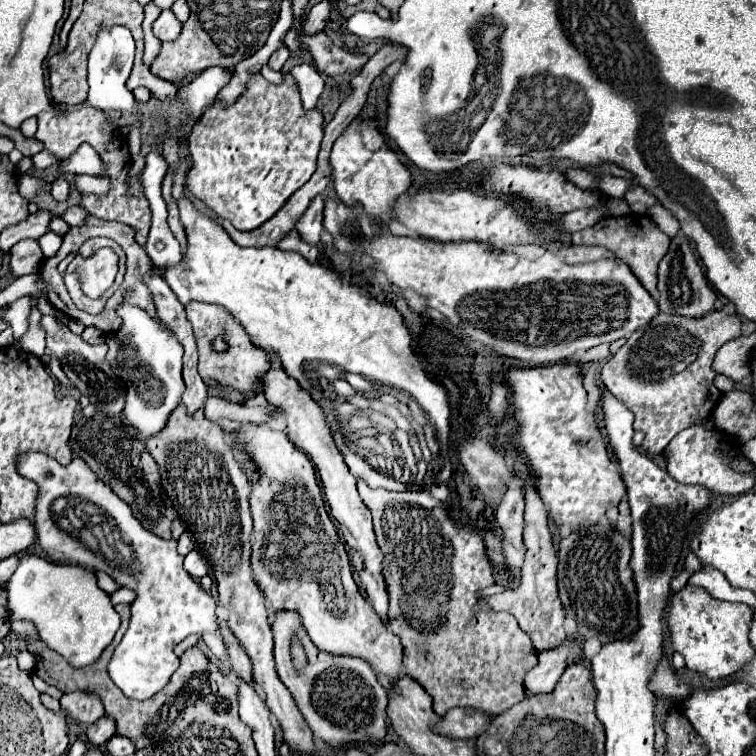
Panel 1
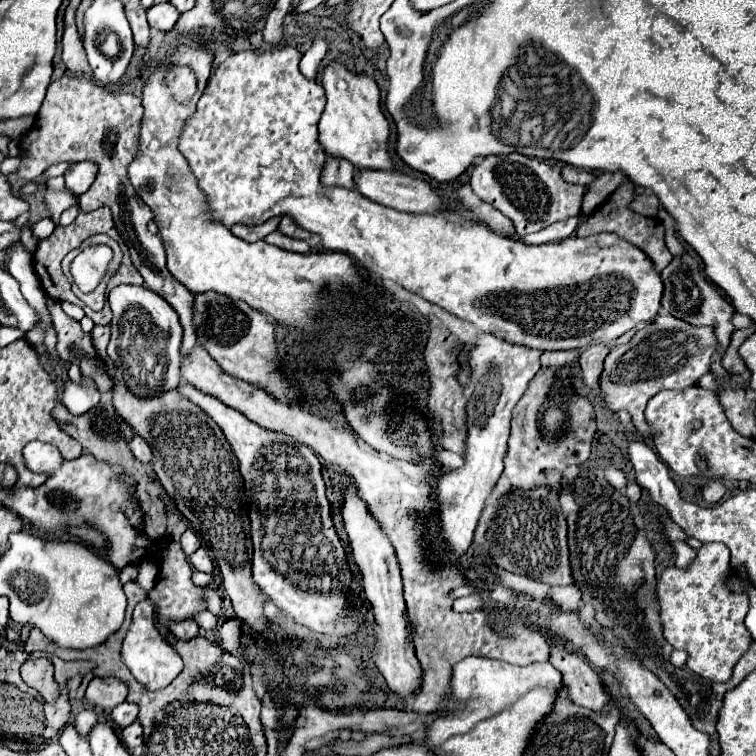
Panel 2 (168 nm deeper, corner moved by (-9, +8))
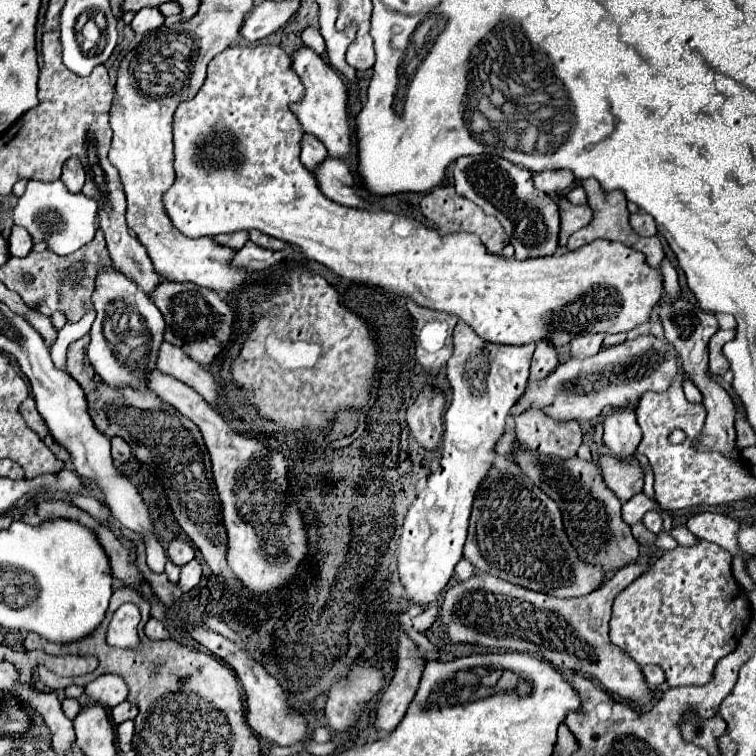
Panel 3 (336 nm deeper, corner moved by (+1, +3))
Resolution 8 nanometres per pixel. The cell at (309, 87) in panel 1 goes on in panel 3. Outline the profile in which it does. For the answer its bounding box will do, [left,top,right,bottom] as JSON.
[302,27,324,53]

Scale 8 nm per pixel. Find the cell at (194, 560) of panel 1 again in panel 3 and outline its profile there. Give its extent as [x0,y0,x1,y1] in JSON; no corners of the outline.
[178,559,202,593]

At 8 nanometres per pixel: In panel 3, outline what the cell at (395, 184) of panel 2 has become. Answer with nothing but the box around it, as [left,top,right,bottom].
[314,157,368,207]

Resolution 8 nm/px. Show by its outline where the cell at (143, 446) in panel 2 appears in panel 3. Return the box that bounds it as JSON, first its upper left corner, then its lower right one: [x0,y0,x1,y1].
[112,437,132,465]

